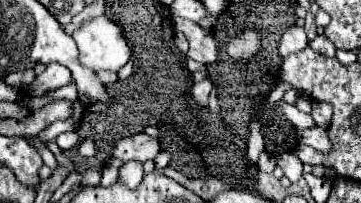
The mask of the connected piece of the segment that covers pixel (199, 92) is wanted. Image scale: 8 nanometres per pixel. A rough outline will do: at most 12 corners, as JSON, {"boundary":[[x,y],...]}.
{"boundary":[[206,79],[194,83],[192,97],[200,105],[208,105],[208,93],[212,81]]}

